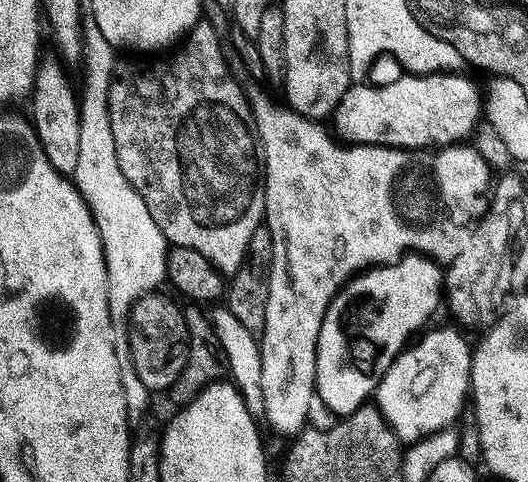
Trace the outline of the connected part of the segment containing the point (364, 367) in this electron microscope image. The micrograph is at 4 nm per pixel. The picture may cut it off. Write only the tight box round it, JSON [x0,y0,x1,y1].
[313,253,444,417]

